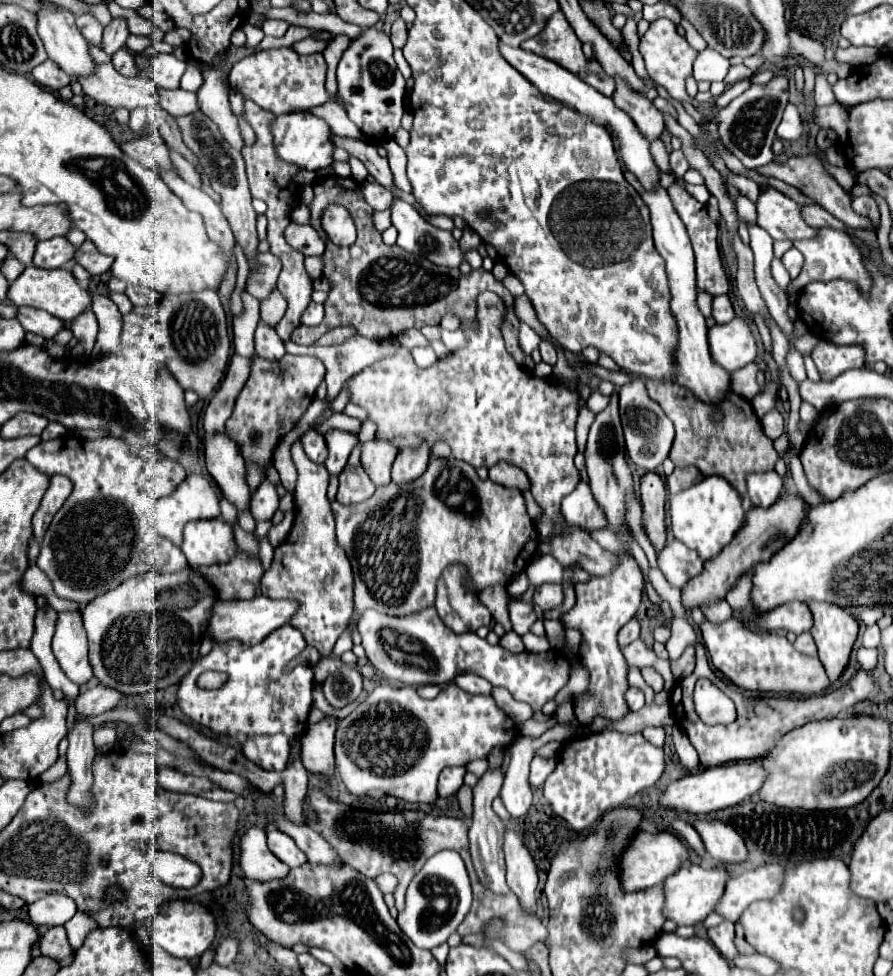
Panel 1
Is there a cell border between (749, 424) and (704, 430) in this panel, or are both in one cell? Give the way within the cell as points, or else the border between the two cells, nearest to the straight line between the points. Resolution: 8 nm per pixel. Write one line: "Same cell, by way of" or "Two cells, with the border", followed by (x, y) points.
Same cell, by way of (740, 428)

